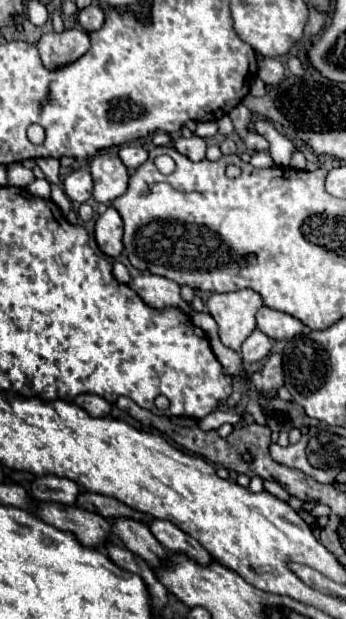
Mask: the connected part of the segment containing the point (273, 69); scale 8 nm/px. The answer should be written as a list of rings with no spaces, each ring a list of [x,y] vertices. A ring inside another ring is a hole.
[[[261,59],[259,61],[259,79],[263,79],[267,85],[277,85],[283,79],[285,65],[279,59]]]

